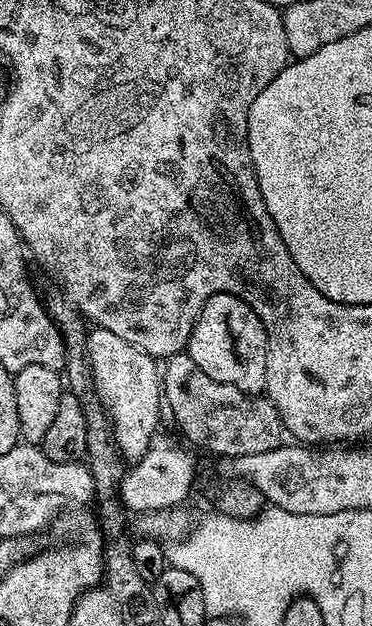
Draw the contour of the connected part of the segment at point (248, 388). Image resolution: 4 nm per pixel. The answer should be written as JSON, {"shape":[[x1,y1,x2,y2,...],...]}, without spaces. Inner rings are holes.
{"shape":[[218,293,208,297,201,307,185,350,217,383,237,387,237,391,259,395,267,387,267,332,261,319,239,297]]}

